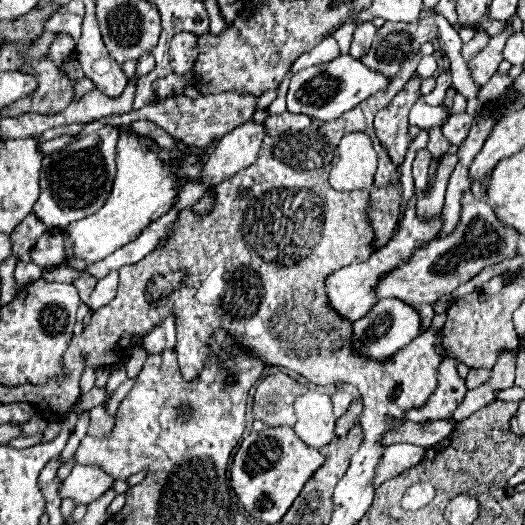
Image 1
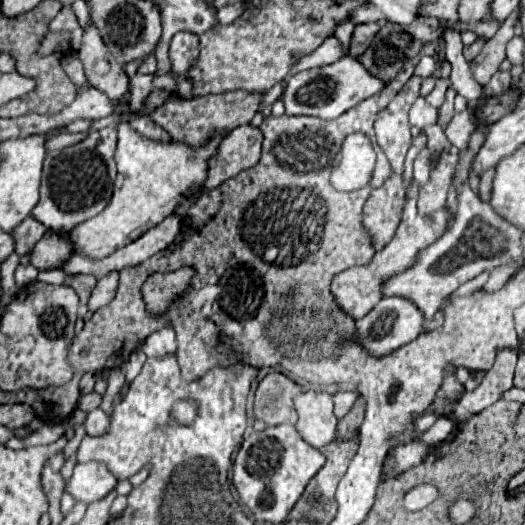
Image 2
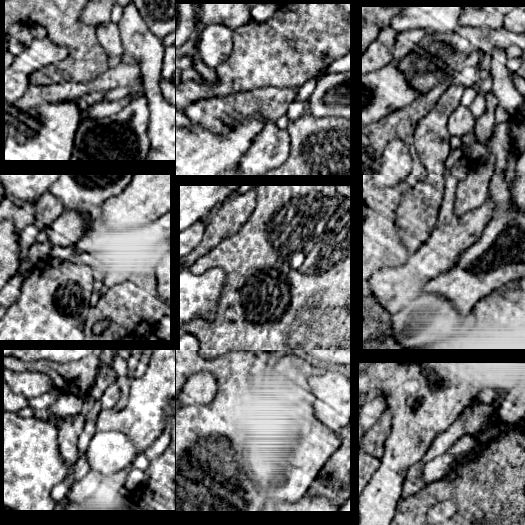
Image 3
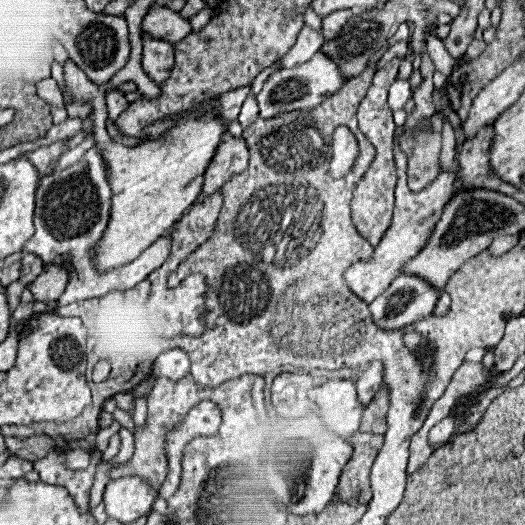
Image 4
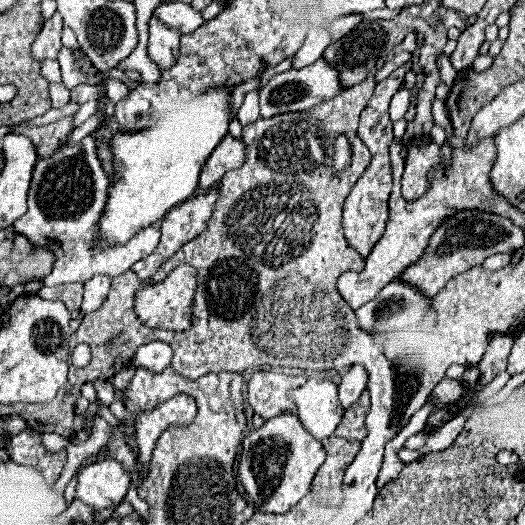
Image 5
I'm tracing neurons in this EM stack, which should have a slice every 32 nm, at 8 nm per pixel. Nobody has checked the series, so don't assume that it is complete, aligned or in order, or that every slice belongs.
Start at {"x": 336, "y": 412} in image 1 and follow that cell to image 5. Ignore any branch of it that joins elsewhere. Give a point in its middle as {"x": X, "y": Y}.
{"x": 353, "y": 384}

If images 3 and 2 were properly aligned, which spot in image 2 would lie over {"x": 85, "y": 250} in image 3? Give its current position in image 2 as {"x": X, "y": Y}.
{"x": 69, "y": 274}

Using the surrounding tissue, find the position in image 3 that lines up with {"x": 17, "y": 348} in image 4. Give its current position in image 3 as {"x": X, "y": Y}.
{"x": 22, "y": 290}

